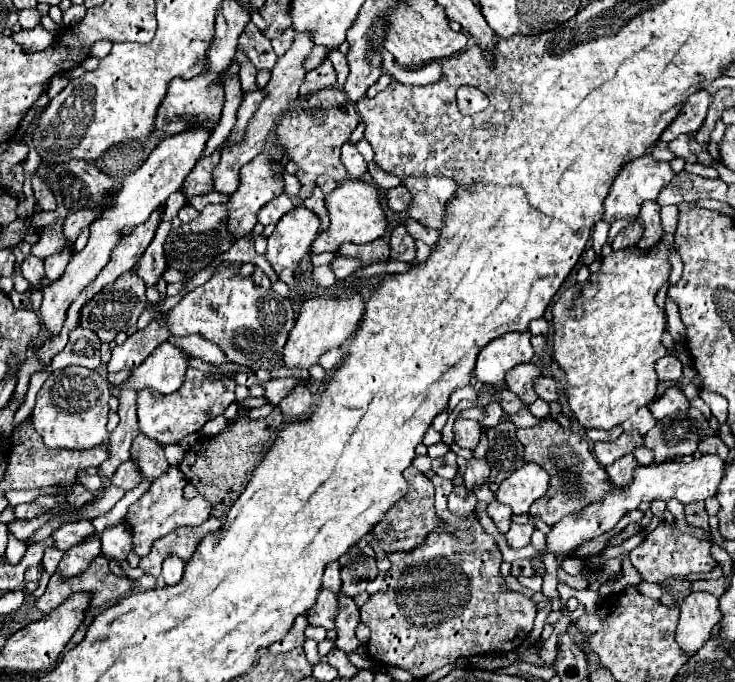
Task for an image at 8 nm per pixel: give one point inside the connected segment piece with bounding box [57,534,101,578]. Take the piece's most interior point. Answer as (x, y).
(76, 559)

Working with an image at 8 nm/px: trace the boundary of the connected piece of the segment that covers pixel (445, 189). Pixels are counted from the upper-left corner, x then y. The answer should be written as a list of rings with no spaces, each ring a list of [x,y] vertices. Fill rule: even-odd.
[[[407,178],[403,184],[413,192],[413,208],[409,214],[419,224],[441,230],[445,226],[445,210],[451,198],[457,194],[457,182],[451,178]]]

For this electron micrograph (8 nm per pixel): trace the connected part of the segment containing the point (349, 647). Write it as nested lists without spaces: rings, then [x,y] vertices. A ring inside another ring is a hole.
[[[339,594],[339,614],[337,614],[337,642],[335,646],[343,652],[355,652],[359,646],[359,640],[355,638],[355,630],[361,624],[359,618],[359,606],[353,602],[353,598]]]

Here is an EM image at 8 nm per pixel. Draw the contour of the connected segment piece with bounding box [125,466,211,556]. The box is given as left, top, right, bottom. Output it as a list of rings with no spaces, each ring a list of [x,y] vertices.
[[[171,466],[169,472],[165,472],[165,476],[161,476],[161,480],[155,480],[151,484],[151,488],[135,504],[129,506],[129,512],[125,516],[125,524],[133,532],[133,550],[139,556],[147,556],[149,550],[151,550],[151,544],[157,538],[169,534],[173,528],[199,526],[199,524],[203,524],[209,518],[211,504],[203,496],[187,500],[183,496],[185,484],[187,484],[187,480],[183,476],[183,472],[179,468],[175,468],[175,466]]]

